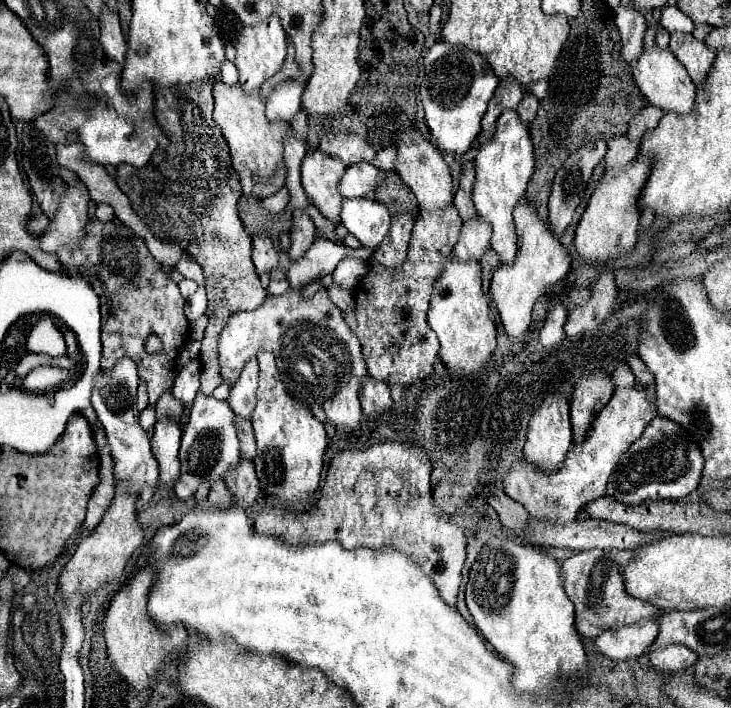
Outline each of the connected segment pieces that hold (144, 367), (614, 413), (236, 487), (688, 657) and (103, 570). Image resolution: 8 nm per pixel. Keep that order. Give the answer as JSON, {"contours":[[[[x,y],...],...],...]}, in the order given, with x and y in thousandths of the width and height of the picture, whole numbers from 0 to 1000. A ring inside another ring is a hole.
{"contours":[[[[131,308],[120,311],[115,322],[115,333],[96,345],[96,350],[112,350],[126,359],[126,373],[131,376],[131,387],[145,404],[150,421],[150,449],[140,463],[140,506],[150,514],[175,503],[189,517],[192,537],[202,545],[205,573],[233,548],[235,537],[227,531],[246,497],[254,486],[257,475],[257,449],[252,444],[254,424],[244,412],[244,401],[230,393],[230,381],[205,362],[205,353],[197,336],[186,333],[175,319],[164,314],[137,314]],[[205,472],[213,472],[222,480],[224,503],[205,503],[200,497],[200,480]]],[[[843,548],[832,571],[824,576],[821,585],[810,593],[802,616],[796,624],[785,624],[774,641],[774,650],[766,655],[761,667],[744,669],[731,655],[725,655],[717,644],[706,650],[692,675],[689,675],[689,695],[711,709],[728,732],[733,734],[752,734],[752,737],[777,737],[785,734],[796,715],[813,703],[824,703],[829,698],[832,675],[845,655],[848,644],[870,624],[881,605],[897,590],[897,573],[886,568],[886,554],[881,548]]],[[[328,647],[328,653],[309,669],[306,681],[312,684],[320,703],[337,712],[345,712],[356,695],[356,681],[350,675],[347,653],[337,647]]],[[[917,910],[889,921],[889,935],[903,949],[933,949],[952,935],[952,924],[936,910]]],[[[161,678],[156,703],[145,718],[140,737],[126,749],[120,760],[115,760],[107,768],[101,785],[93,791],[90,802],[82,811],[82,831],[88,842],[98,839],[101,833],[112,833],[120,845],[137,825],[161,816],[167,811],[175,788],[197,763],[194,743],[192,737],[186,737],[186,706],[189,706],[189,695],[178,695],[178,681]]]]}

